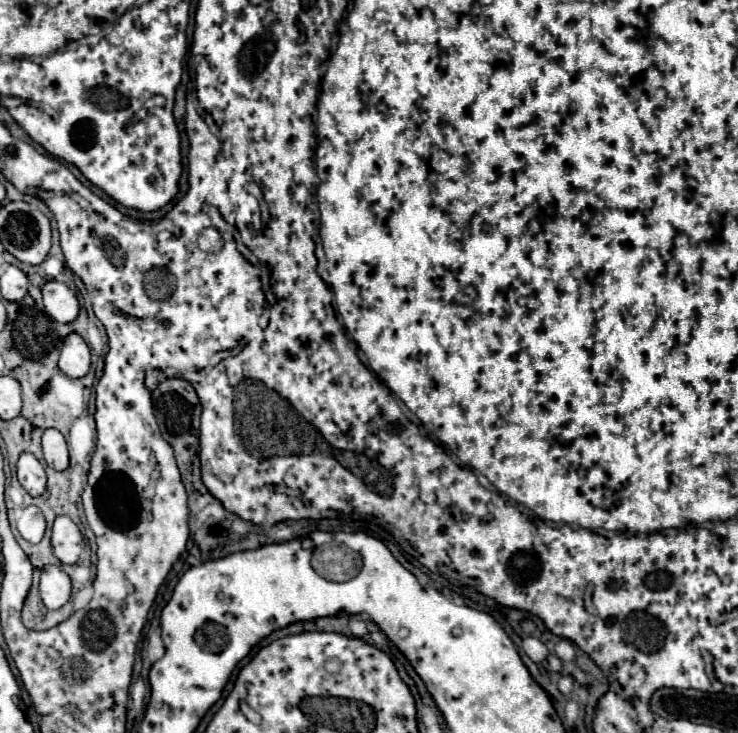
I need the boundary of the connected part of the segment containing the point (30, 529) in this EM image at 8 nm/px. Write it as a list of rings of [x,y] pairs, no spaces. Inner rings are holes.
[[[27,506],[21,514],[21,518],[17,520],[17,530],[27,542],[37,544],[45,534],[43,512],[37,506]]]

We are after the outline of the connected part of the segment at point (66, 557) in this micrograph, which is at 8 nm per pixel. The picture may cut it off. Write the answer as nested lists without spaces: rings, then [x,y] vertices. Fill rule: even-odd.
[[[57,516],[51,530],[51,544],[55,556],[63,564],[75,564],[85,548],[85,540],[77,524],[69,516]]]

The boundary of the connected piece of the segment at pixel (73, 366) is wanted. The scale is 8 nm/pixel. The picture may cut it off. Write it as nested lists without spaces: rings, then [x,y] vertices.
[[[73,332],[63,340],[61,346],[61,356],[59,356],[59,368],[69,376],[69,378],[81,378],[89,372],[91,366],[91,352],[85,340]]]

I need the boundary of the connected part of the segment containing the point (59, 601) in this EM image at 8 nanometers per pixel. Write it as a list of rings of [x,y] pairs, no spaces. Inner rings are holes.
[[[49,564],[41,570],[39,594],[41,594],[41,600],[45,602],[45,606],[51,610],[57,610],[63,604],[67,604],[69,594],[71,594],[71,580],[61,570],[61,566]]]

